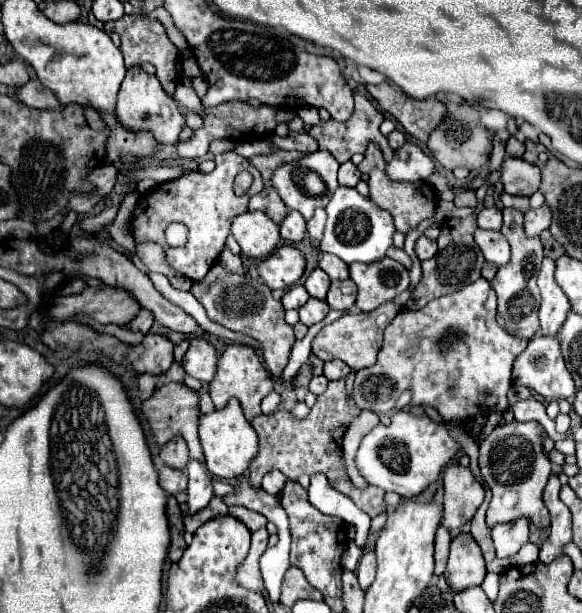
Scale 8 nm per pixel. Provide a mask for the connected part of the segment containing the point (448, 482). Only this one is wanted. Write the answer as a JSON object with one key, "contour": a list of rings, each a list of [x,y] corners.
{"contour":[[[450,465],[442,473],[444,481],[444,517],[446,529],[458,529],[472,521],[476,509],[484,501],[484,487],[474,479],[472,471],[462,465]]]}

